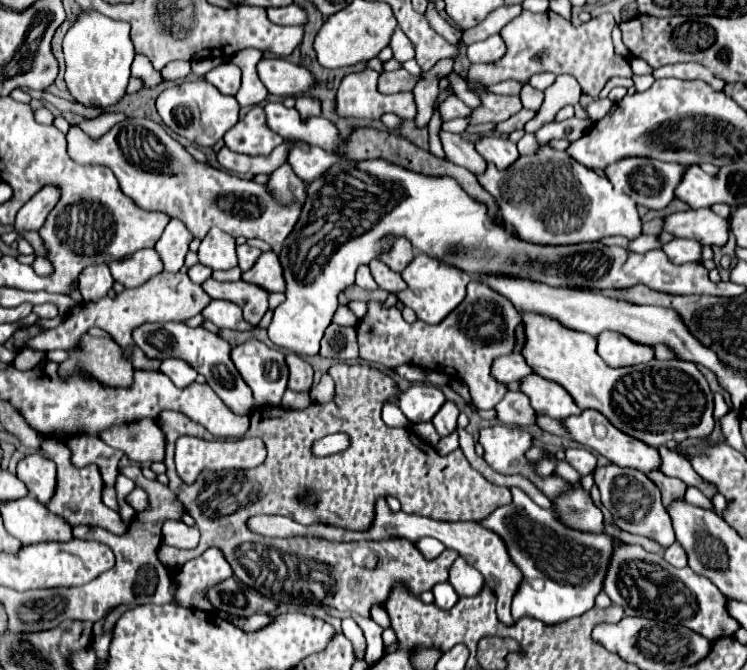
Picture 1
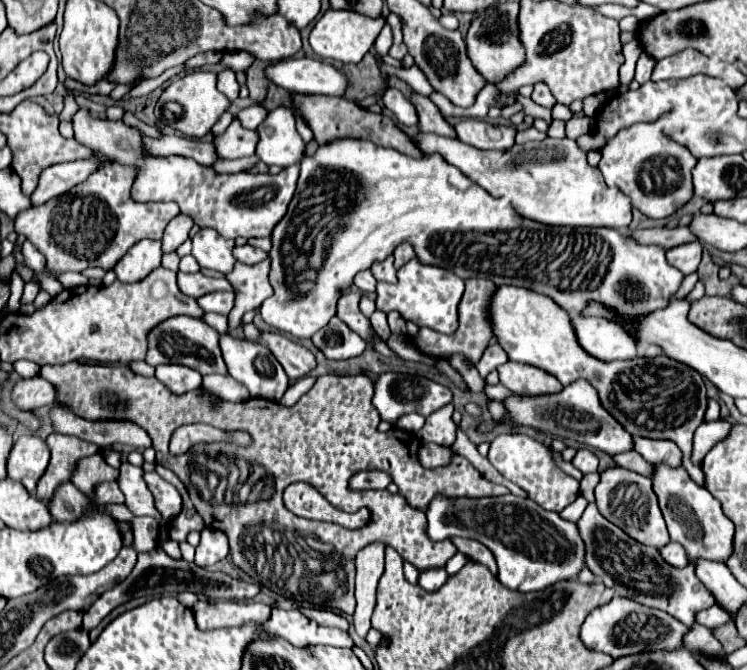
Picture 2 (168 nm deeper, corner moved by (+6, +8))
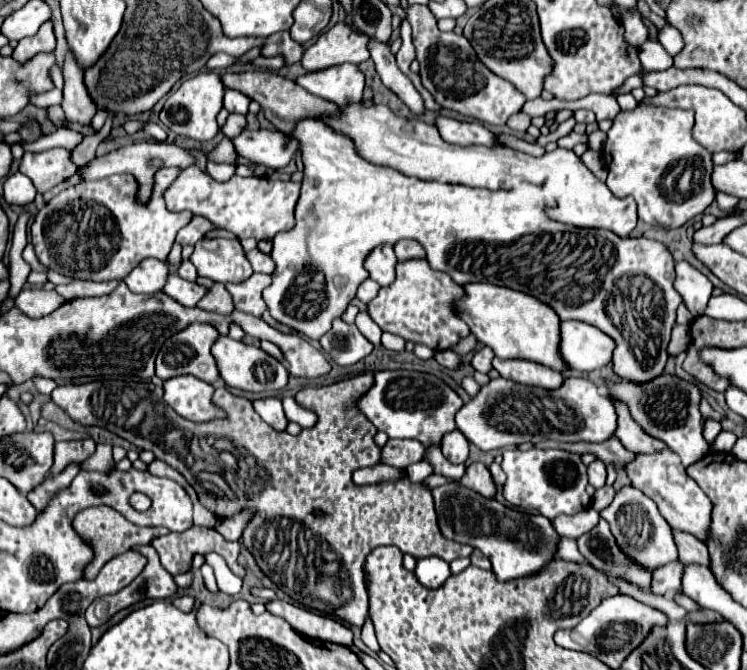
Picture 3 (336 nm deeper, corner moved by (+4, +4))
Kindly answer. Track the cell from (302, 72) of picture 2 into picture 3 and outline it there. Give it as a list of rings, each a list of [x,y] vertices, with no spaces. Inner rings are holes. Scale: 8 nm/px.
[[[352,64],[332,66],[328,70],[304,74],[296,82],[310,94],[336,102],[340,106],[348,98],[354,102],[360,102],[362,90],[364,90],[364,74],[360,72],[358,66],[352,66]]]

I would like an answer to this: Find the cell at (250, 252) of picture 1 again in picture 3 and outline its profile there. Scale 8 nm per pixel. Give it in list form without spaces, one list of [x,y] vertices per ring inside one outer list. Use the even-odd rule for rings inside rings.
[[[256,248],[256,250],[252,250],[252,252],[248,252],[246,256],[248,256],[248,260],[250,260],[250,264],[252,264],[254,272],[262,272],[262,274],[272,274],[272,272],[274,272],[274,268],[276,268],[276,264],[272,262],[272,258],[270,258],[268,254],[260,252],[258,248]]]

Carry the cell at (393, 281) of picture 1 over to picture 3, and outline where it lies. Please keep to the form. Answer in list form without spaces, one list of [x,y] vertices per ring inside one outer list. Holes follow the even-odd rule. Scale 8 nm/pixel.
[[[392,244],[376,246],[376,250],[372,250],[372,254],[368,254],[364,262],[364,268],[368,270],[370,278],[380,286],[388,286],[394,282],[394,266],[396,266],[396,256]]]

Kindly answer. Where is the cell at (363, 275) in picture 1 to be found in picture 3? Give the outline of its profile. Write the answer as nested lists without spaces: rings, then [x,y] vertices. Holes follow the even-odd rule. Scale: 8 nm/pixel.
[[[368,278],[368,280],[364,280],[364,282],[358,286],[358,294],[356,294],[356,298],[358,298],[360,302],[370,302],[372,298],[376,298],[378,290],[380,290],[380,286]]]

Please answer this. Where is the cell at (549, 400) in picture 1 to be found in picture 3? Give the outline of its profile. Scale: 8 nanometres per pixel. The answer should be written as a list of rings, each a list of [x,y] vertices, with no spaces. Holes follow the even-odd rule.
[[[494,358],[492,366],[500,372],[500,376],[504,378],[512,378],[520,384],[528,384],[528,386],[540,386],[546,390],[552,390],[556,386],[560,386],[562,376],[552,370],[552,368],[544,368],[536,362],[528,362],[528,360],[502,360],[502,358]]]

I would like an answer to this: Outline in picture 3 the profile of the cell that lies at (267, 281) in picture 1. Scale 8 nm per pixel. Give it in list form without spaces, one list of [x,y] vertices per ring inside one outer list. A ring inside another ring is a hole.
[[[252,274],[240,284],[226,284],[228,292],[234,298],[234,308],[254,316],[262,316],[262,312],[266,310],[266,304],[262,300],[262,290],[266,286],[270,286],[270,276],[266,274]]]

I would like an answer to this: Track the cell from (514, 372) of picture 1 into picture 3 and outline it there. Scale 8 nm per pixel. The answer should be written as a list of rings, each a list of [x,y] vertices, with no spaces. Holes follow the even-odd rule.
[[[480,348],[480,350],[476,350],[476,352],[472,354],[470,364],[474,366],[474,370],[486,374],[486,372],[492,368],[492,358],[494,358],[494,352],[492,352],[490,348]]]

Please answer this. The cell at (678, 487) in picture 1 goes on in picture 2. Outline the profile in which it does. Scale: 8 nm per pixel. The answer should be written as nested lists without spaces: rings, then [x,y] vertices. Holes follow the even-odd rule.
[[[634,450],[624,452],[624,454],[616,454],[616,456],[614,456],[614,462],[616,462],[618,466],[622,466],[622,468],[628,468],[628,470],[638,472],[638,474],[648,476],[648,478],[652,478],[652,474],[654,474],[654,464],[648,464],[648,462],[646,462],[638,452],[634,452]]]

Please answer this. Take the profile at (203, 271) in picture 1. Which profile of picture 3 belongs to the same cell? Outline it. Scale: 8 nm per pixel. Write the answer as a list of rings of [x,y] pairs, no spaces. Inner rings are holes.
[[[184,260],[184,262],[180,264],[180,268],[178,268],[178,276],[180,276],[180,278],[184,278],[184,280],[188,280],[188,282],[194,282],[198,274],[196,274],[194,264],[192,264],[190,260]]]

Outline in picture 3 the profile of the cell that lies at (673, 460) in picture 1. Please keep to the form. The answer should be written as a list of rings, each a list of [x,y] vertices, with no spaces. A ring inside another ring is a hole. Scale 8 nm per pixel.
[[[612,398],[612,404],[618,412],[618,428],[616,428],[616,438],[620,438],[620,442],[634,454],[654,454],[658,450],[664,450],[666,446],[658,440],[652,438],[650,434],[644,434],[644,430],[640,430],[640,426],[636,426],[636,422],[632,422],[632,416],[628,414],[628,406],[624,406],[624,402],[618,402]]]

